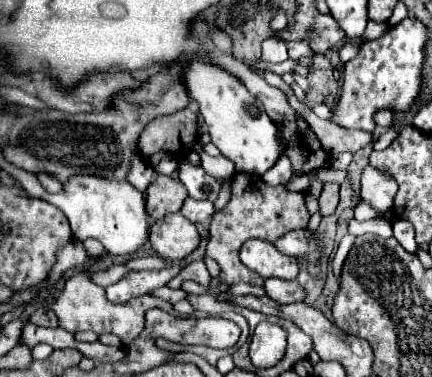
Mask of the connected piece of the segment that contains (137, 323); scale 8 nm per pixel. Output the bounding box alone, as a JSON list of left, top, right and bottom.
[53,270,179,346]

